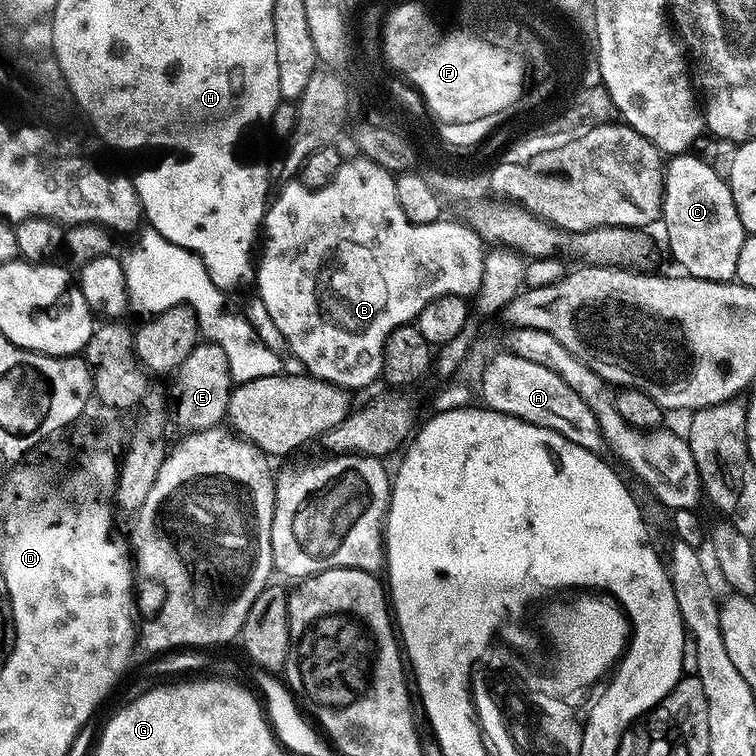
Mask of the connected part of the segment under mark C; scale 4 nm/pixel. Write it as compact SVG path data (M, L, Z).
M676 154L667 161L664 170L664 211L662 225L664 236L668 239L668 248L672 256L681 264L683 271L694 278L708 279L722 283L735 281L738 270L738 254L746 235L742 218L738 218L738 206L734 206L734 194L727 179L720 176L700 156Z

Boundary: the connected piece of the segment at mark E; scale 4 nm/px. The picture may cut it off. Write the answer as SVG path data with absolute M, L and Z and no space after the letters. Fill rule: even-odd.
M201 342L190 350L186 362L176 369L176 400L174 396L174 420L188 432L201 432L225 423L230 394L234 381L230 374L230 362L226 362L226 350L217 344Z

